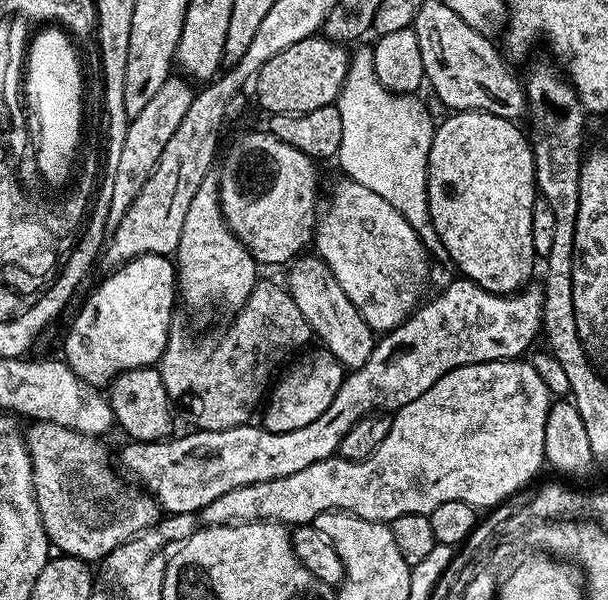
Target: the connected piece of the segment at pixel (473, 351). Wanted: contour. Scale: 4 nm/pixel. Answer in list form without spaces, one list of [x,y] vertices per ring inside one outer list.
[[[456,277],[441,295],[430,299],[407,321],[377,338],[366,365],[345,374],[326,413],[310,425],[290,429],[290,433],[274,433],[262,425],[221,431],[192,429],[189,435],[177,434],[154,443],[128,441],[120,451],[121,465],[167,514],[196,515],[230,489],[290,477],[290,473],[298,473],[314,461],[333,458],[342,437],[358,420],[373,413],[399,411],[414,397],[422,397],[438,377],[462,365],[519,359],[542,331],[544,292],[539,286],[529,285],[515,295],[495,295]]]

